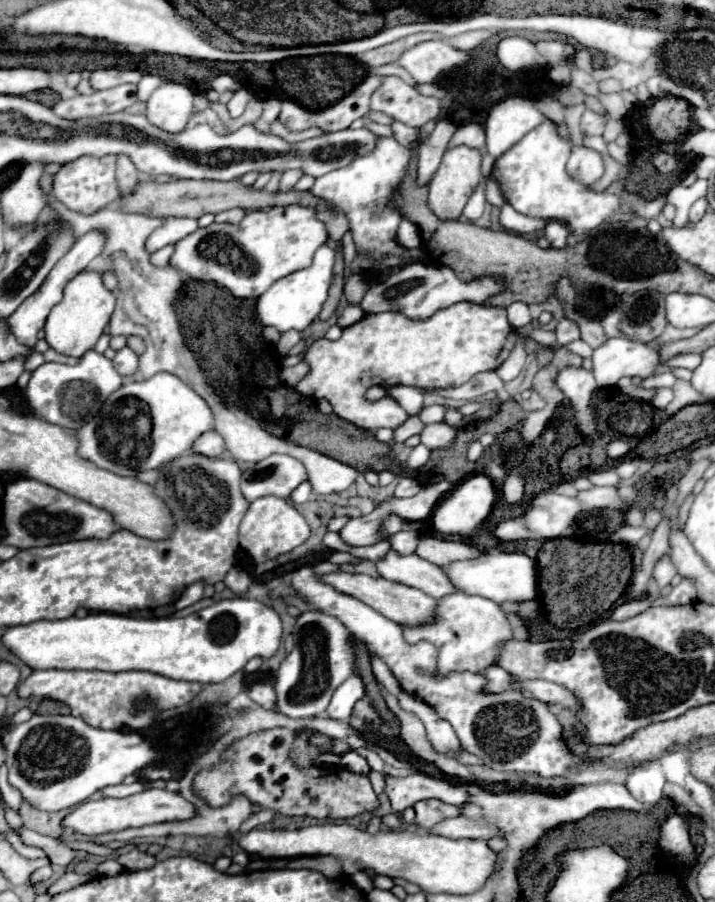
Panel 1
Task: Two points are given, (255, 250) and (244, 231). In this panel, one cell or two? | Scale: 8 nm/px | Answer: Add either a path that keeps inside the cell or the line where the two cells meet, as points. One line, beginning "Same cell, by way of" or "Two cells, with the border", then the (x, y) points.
Same cell, by way of (247, 241)

